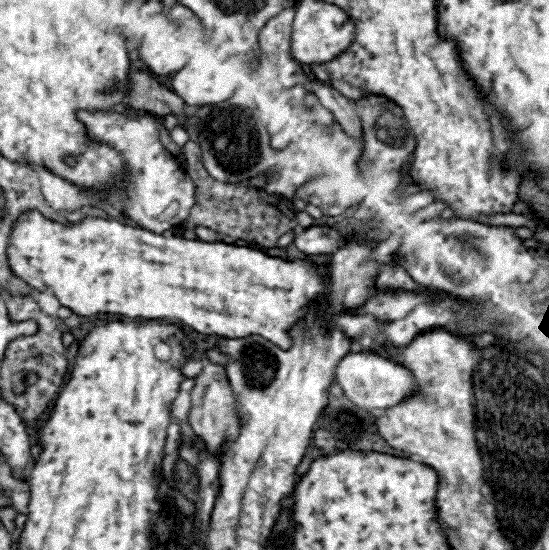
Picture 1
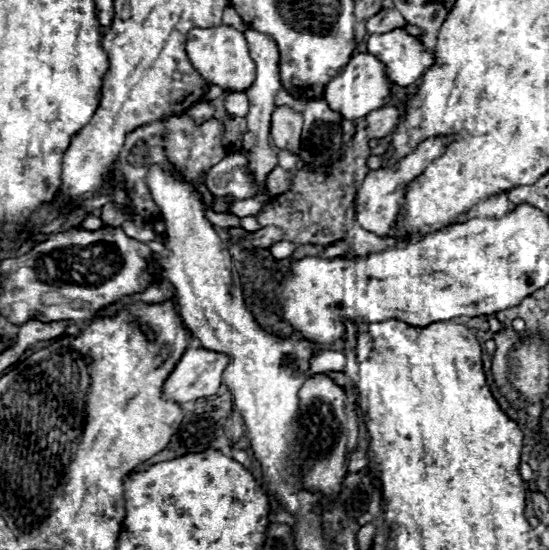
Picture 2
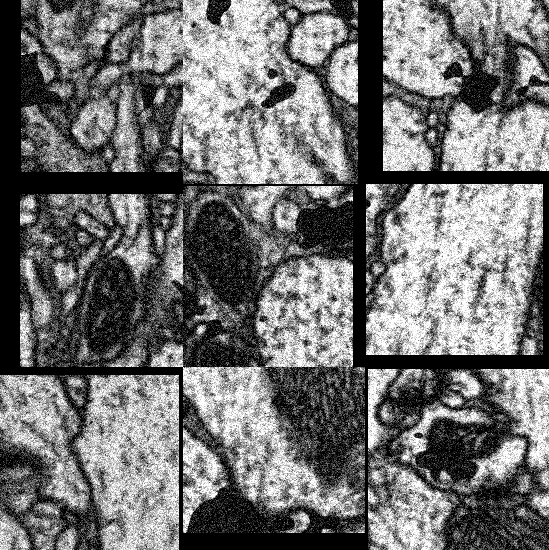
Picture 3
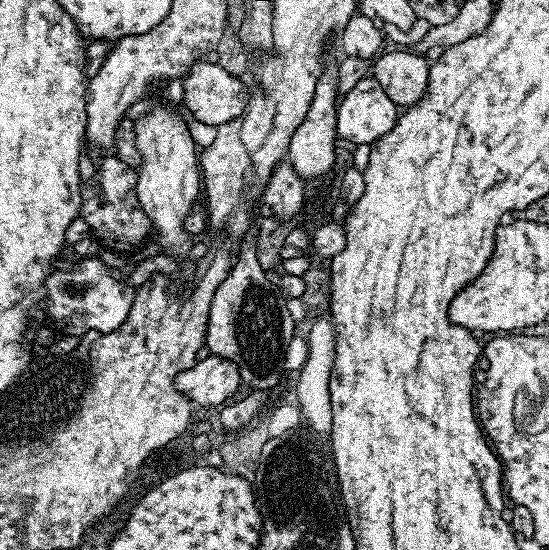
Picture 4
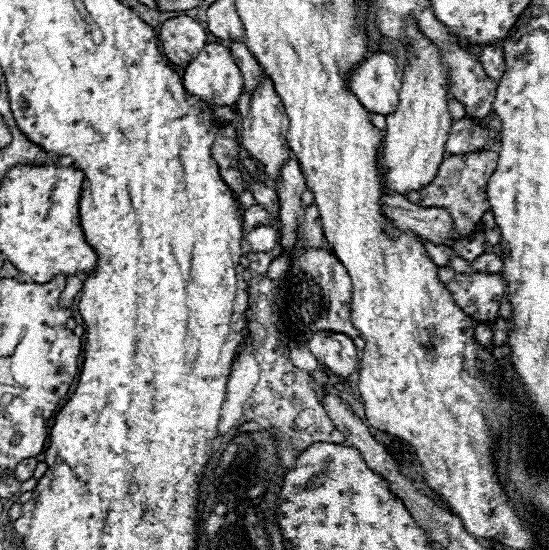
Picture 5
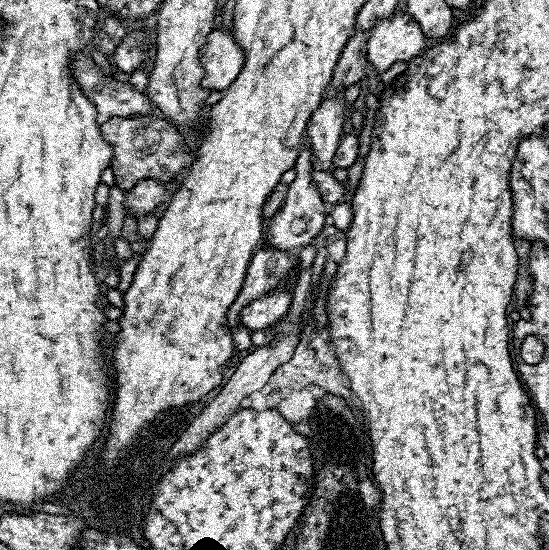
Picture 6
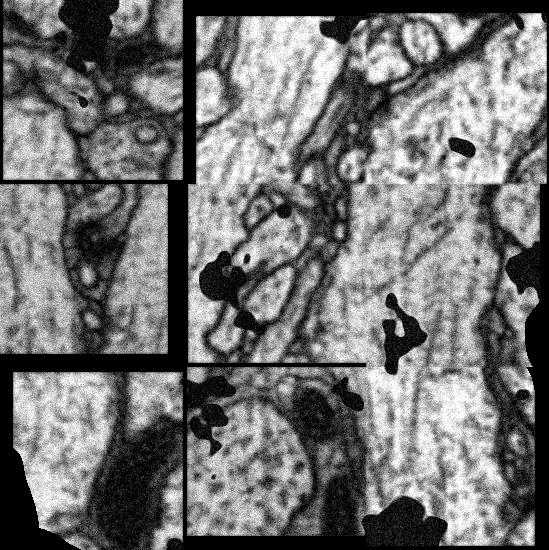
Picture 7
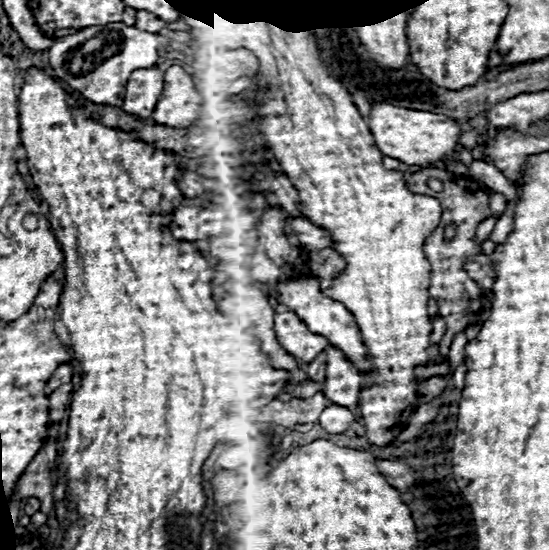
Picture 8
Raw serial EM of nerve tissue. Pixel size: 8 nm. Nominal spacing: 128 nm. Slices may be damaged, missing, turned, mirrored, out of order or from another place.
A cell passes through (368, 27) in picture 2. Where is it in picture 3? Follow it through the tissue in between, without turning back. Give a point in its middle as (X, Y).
(323, 3)

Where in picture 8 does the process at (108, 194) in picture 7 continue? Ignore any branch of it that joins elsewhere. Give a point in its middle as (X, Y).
(479, 268)

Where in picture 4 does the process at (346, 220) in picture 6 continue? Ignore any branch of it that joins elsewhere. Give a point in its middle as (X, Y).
(296, 266)

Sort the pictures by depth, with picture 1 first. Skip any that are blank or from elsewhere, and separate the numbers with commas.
1, 2, 3, 4, 5, 6, 7, 8

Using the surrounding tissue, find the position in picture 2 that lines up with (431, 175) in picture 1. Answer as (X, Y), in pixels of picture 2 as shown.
(107, 190)

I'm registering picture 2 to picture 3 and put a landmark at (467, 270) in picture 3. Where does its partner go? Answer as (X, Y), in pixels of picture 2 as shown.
(436, 479)

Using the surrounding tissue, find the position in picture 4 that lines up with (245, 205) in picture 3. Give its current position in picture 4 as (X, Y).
(271, 423)

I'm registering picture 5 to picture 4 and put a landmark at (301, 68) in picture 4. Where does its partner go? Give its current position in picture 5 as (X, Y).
(285, 43)

